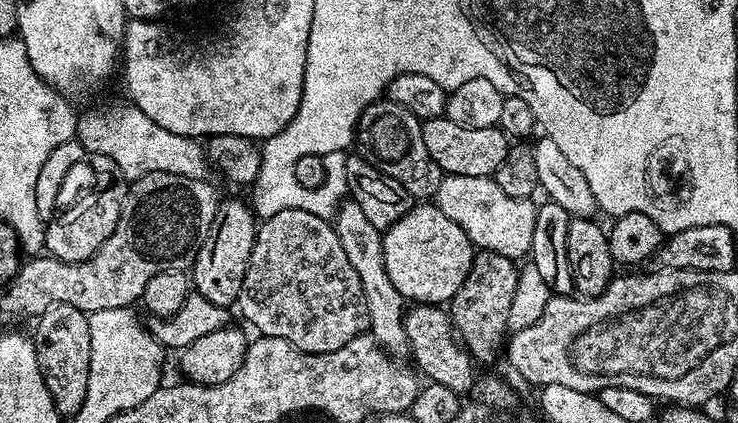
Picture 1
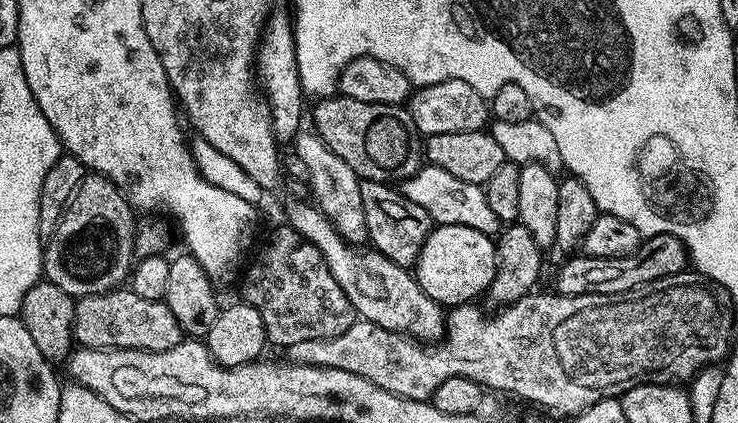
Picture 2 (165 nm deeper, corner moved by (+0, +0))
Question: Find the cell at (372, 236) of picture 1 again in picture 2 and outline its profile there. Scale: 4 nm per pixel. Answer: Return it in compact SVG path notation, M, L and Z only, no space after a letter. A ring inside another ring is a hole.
M301 130L294 137L294 155L302 158L302 162L306 162L306 170L308 178L307 187L312 187L312 192L316 195L315 203L321 212L331 220L333 226L338 230L338 234L342 234L342 238L347 240L349 244L357 246L363 245L368 238L366 230L366 212L362 206L362 186L361 179L354 170L350 170L350 166L346 166L346 162L342 162L342 158L338 158L338 154L334 154L334 150L330 150L320 141L320 137L312 130Z

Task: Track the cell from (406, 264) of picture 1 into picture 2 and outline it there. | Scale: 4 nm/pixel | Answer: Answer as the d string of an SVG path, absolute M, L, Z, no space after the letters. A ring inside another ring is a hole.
M441 224L433 227L422 246L414 275L431 300L441 306L455 306L475 301L475 296L483 297L487 293L494 282L497 263L496 240L489 233L470 226Z

